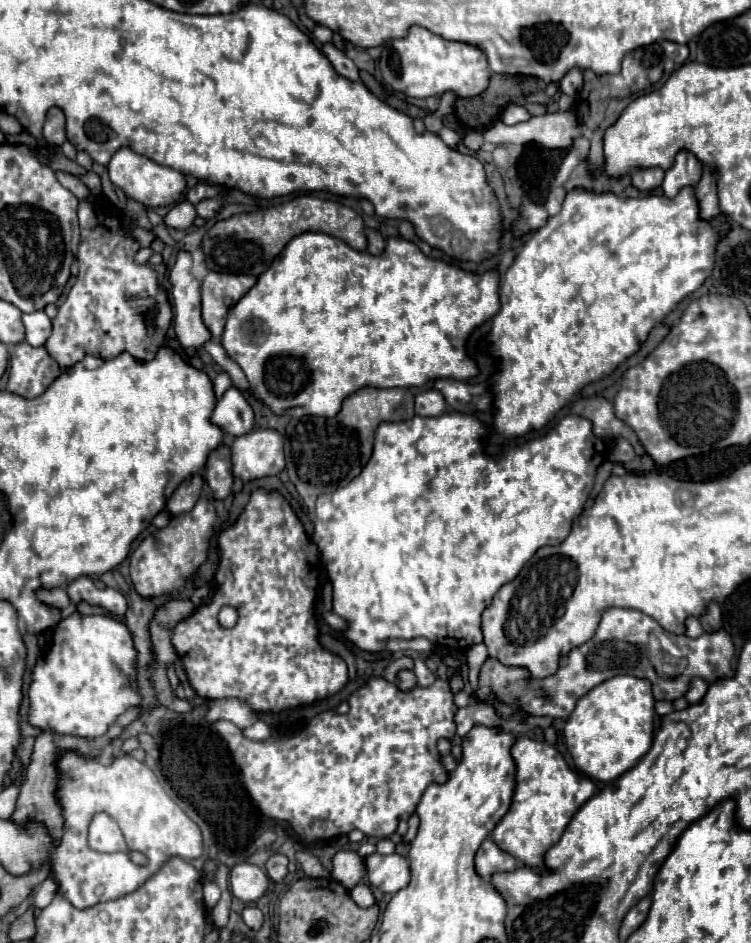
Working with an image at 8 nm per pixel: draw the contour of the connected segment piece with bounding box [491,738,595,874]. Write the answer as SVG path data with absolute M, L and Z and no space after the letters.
M517 738L511 748L517 764L517 786L509 812L493 830L493 842L515 860L523 862L537 874L547 874L545 852L561 838L563 830L575 816L575 812L595 794L595 784L587 776L579 778L563 756L547 742L537 742L529 738Z

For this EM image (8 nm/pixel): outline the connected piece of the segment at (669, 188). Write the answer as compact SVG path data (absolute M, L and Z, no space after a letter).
M681 150L675 156L673 166L665 172L665 180L661 184L663 194L667 198L673 198L681 188L685 186L697 186L703 172L703 164L691 154L689 150Z

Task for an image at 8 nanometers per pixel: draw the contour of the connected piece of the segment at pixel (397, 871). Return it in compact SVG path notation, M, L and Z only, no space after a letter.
M369 854L365 858L367 880L383 894L397 892L409 882L409 862L399 854Z

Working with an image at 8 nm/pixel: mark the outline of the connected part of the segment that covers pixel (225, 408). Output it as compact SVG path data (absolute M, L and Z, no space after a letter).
M231 386L217 402L211 422L217 424L219 428L223 428L223 432L227 432L231 436L243 436L253 430L255 412L253 412L251 404L247 402L247 398L237 388Z

